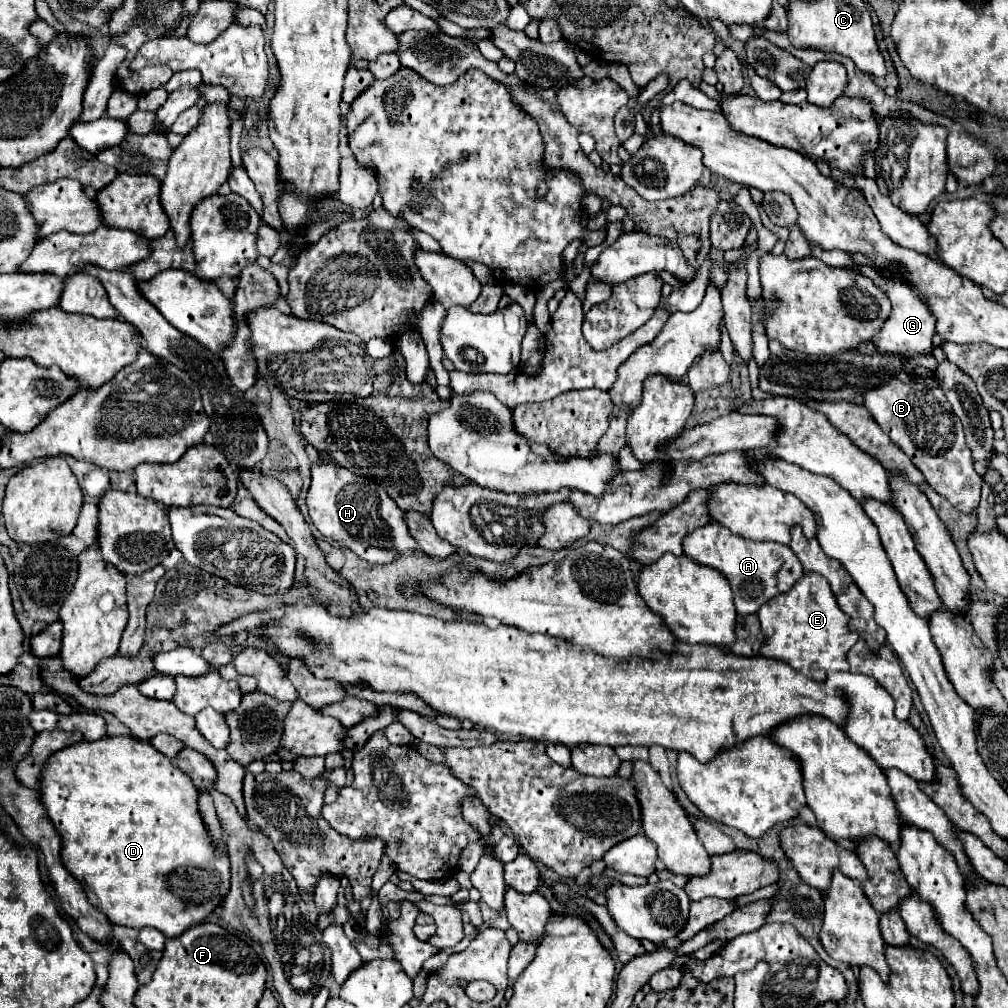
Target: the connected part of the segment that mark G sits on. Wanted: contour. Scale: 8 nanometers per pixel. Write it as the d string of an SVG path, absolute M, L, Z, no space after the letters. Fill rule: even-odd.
M811 244L811 248L813 248L811 252L813 252L815 258L823 260L829 266L849 268L849 270L855 270L857 274L867 276L869 280L873 280L889 296L891 314L885 320L885 324L881 326L877 338L873 338L873 344L879 348L879 352L883 352L883 354L901 354L901 356L917 356L917 354L929 352L933 348L931 340L933 340L933 334L935 334L935 318L907 284L903 284L901 280L895 280L895 278L883 278L883 274L879 270L875 270L869 264L861 264L861 262L851 260L851 256L845 254L843 250L821 250L819 246L813 246L813 244Z

